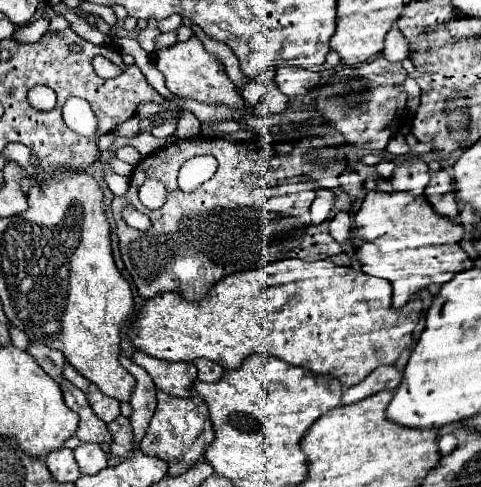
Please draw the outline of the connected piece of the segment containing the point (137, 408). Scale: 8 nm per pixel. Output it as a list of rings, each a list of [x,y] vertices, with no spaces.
[[[125,353],[119,355],[119,363],[135,377],[135,387],[131,391],[129,397],[129,405],[131,405],[131,427],[133,427],[133,453],[139,449],[139,443],[149,427],[149,421],[155,413],[155,383],[149,377],[149,373],[145,369],[141,369],[137,363],[131,361],[131,357],[127,357]]]

